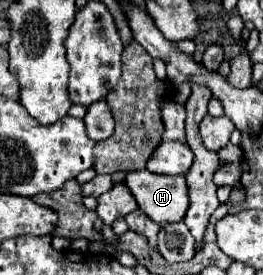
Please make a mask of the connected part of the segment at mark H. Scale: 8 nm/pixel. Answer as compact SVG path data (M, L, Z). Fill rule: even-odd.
M132 171L124 183L132 191L142 213L154 223L178 223L188 209L188 187L182 175L156 175L150 171Z

